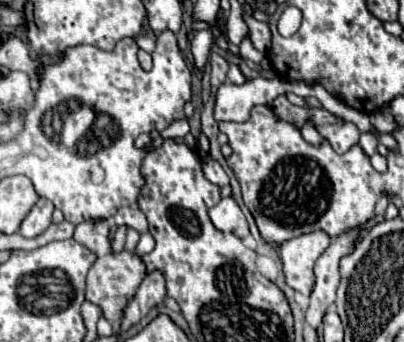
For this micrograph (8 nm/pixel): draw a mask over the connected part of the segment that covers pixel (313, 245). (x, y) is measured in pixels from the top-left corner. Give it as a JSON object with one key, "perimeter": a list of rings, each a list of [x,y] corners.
{"perimeter":[[[318,230],[292,238],[278,248],[284,264],[286,284],[290,288],[302,292],[304,296],[310,296],[310,290],[314,288],[314,262],[328,248],[328,244],[328,234]]]}

